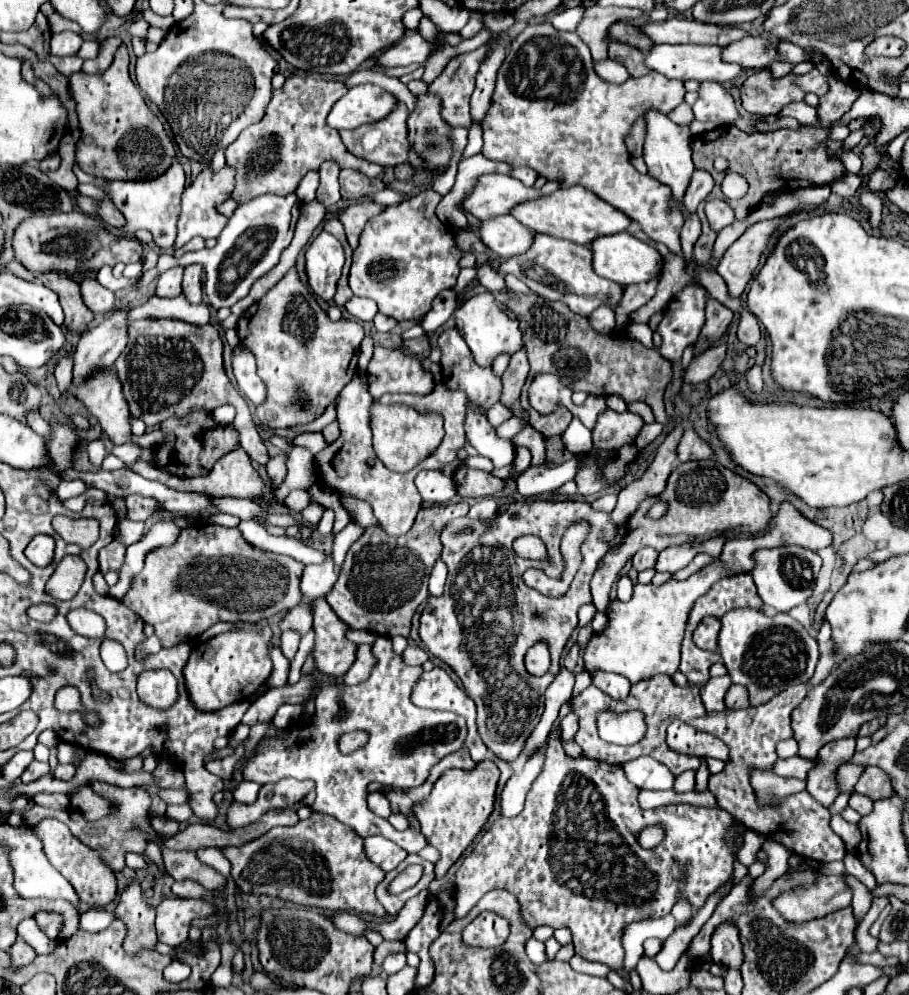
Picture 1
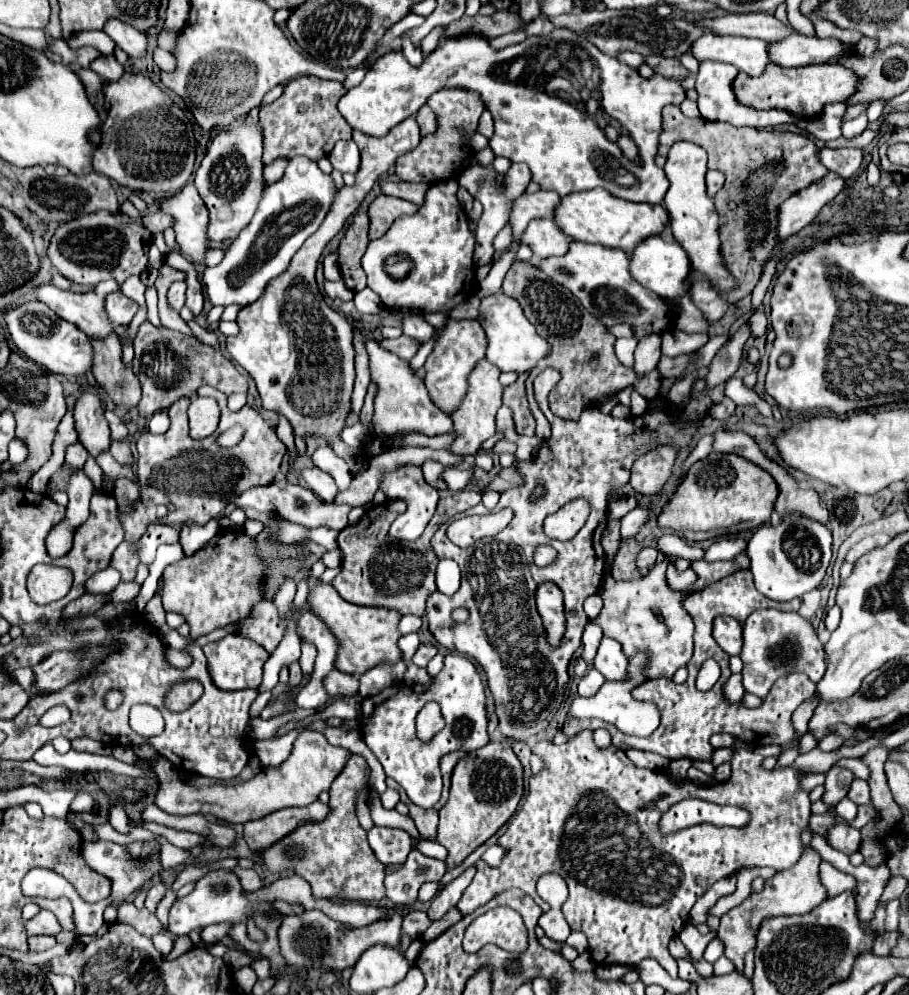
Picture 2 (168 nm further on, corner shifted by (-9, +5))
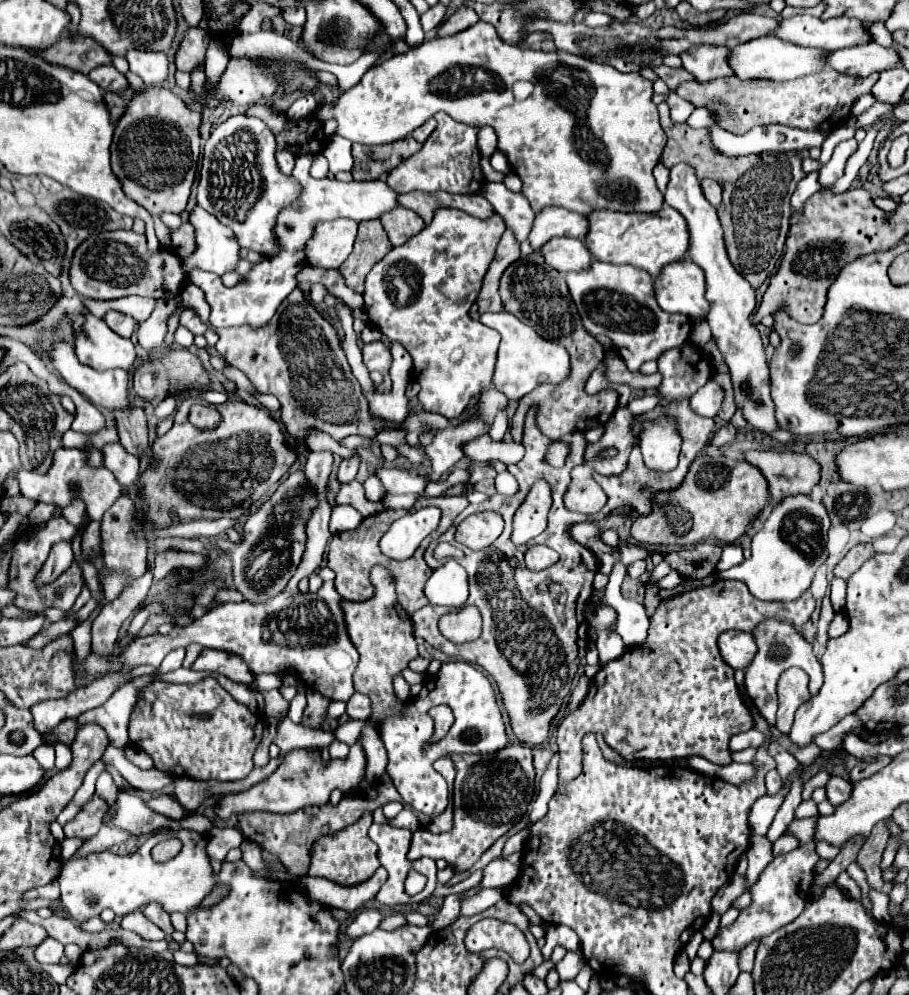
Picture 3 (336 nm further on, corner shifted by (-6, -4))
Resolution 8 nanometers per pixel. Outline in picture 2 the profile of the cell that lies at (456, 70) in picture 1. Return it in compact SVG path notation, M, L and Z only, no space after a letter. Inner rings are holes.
M451 88L451 90L439 90L435 92L429 102L427 102L433 112L437 114L437 130L429 136L425 136L421 140L421 144L413 150L403 154L397 164L395 164L395 176L399 180L407 180L407 182L445 182L449 178L455 178L459 172L465 168L465 162L469 160L469 156L473 154L471 146L467 144L467 138L477 130L477 122L475 118L481 116L481 112L485 110L481 106L481 100L475 92L465 92L459 88Z

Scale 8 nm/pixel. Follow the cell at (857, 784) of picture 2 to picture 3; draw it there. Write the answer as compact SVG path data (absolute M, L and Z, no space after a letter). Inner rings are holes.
M832 775L830 781L828 781L828 785L826 785L828 801L832 805L836 805L836 807L850 799L850 791L852 791L852 783L846 781L846 779L842 779L842 777L836 777L836 775Z

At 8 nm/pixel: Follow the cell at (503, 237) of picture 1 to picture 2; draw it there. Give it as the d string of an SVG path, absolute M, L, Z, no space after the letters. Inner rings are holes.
M533 220L523 234L523 244L531 246L539 258L563 256L569 250L569 236L553 220Z

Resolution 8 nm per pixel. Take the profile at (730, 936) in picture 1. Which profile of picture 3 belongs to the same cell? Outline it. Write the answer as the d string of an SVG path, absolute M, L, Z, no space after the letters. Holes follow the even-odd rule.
M814 841L814 845L816 845L816 853L818 853L822 859L834 859L834 857L838 855L838 851L840 851L840 849L836 849L834 845L830 847L826 841Z

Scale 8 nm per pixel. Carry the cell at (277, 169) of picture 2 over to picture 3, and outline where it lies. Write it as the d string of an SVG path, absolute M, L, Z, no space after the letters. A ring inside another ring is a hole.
M278 151L276 153L276 161L278 161L278 169L284 175L290 175L294 169L294 155L290 151Z

